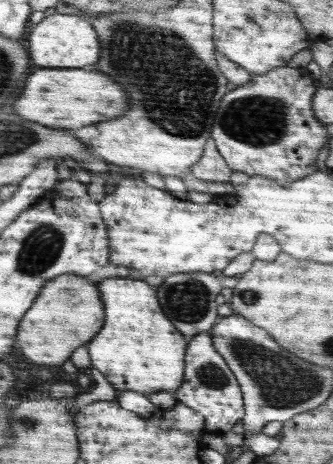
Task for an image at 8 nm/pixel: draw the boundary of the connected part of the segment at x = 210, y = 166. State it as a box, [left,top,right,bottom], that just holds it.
[189,138,232,182]

